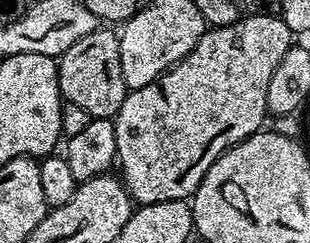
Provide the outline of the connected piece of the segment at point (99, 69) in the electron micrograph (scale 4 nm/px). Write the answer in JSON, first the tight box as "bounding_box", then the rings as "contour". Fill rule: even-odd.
{"bounding_box":[56,27,130,118],"contour":[[[98,27],[90,31],[90,35],[82,35],[82,39],[74,43],[74,47],[70,47],[59,57],[56,70],[61,98],[69,105],[82,107],[89,118],[115,118],[130,92],[122,79],[120,39],[117,30],[112,27]]]}

